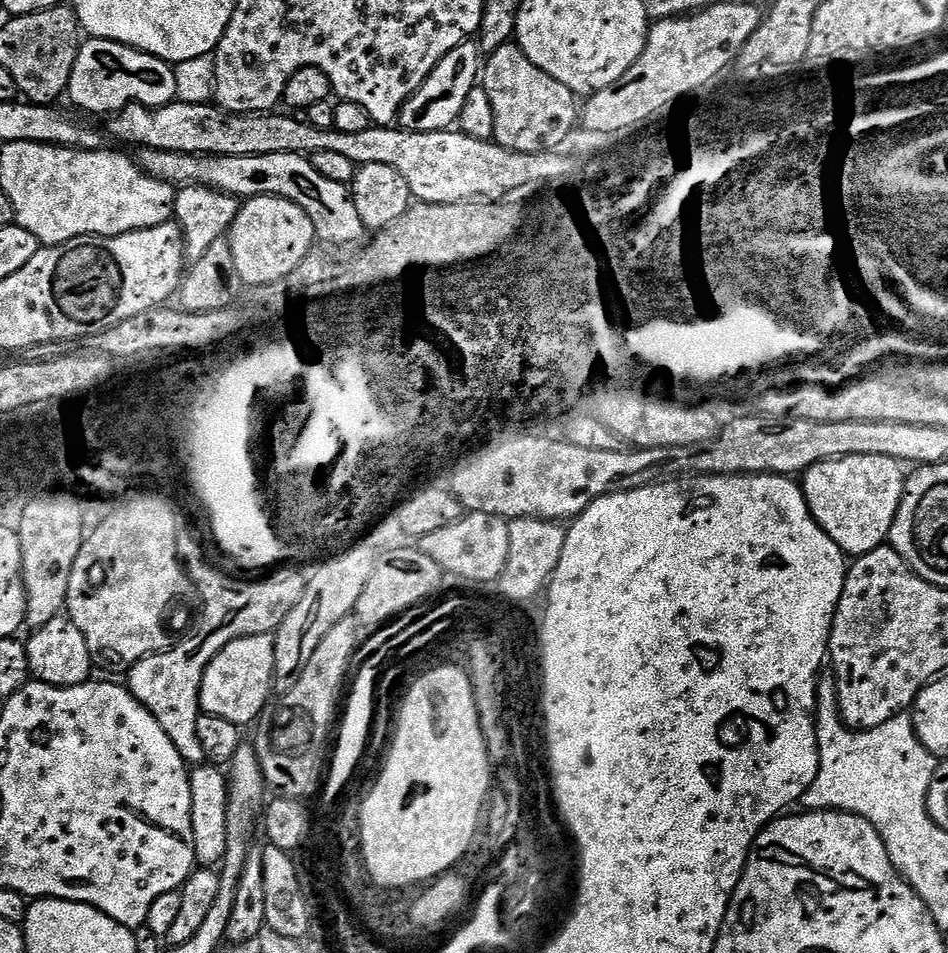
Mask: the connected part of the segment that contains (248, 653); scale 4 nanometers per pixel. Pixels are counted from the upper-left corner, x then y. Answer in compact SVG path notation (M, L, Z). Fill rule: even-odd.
M271 635L247 636L230 642L206 666L206 674L200 687L200 707L203 715L214 718L226 718L226 722L234 722L241 726L255 725L264 707L268 704L268 695L273 695L276 678L276 642Z

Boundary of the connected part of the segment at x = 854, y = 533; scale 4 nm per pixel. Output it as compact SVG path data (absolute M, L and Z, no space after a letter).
M847 456L823 460L803 472L802 487L810 514L849 557L864 556L891 537L906 479L900 468L901 461L894 458Z

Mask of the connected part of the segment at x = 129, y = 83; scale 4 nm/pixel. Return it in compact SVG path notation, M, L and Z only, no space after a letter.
M85 39L80 45L80 53L74 62L74 70L70 74L67 99L72 99L84 112L93 112L96 116L107 117L109 114L124 111L125 108L139 106L141 108L161 108L176 100L176 83L174 82L173 65L157 56L140 52L137 48L128 48L113 40Z

